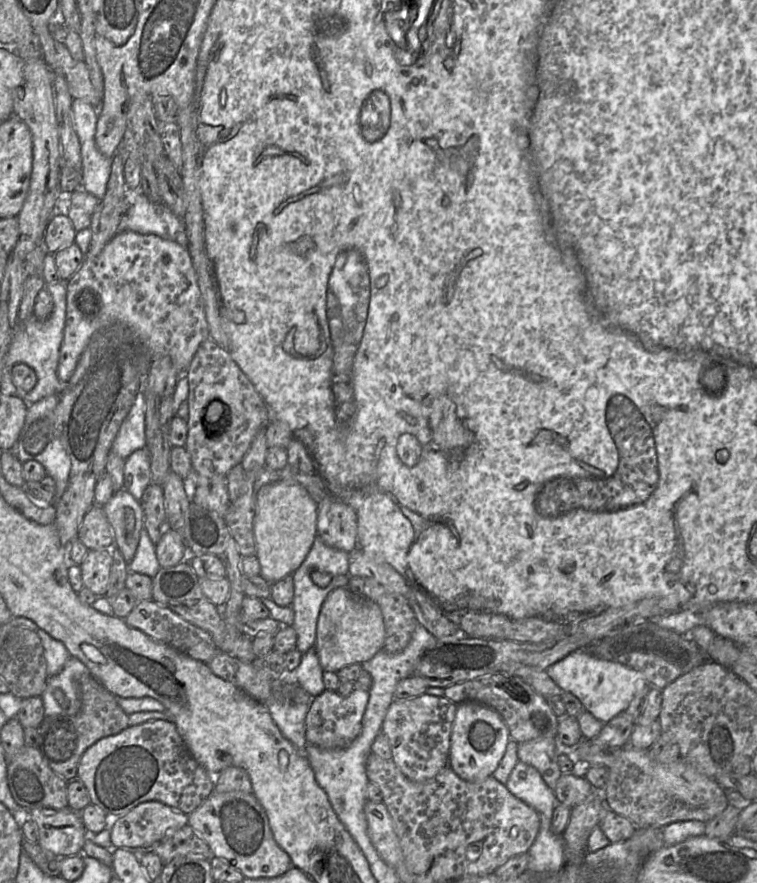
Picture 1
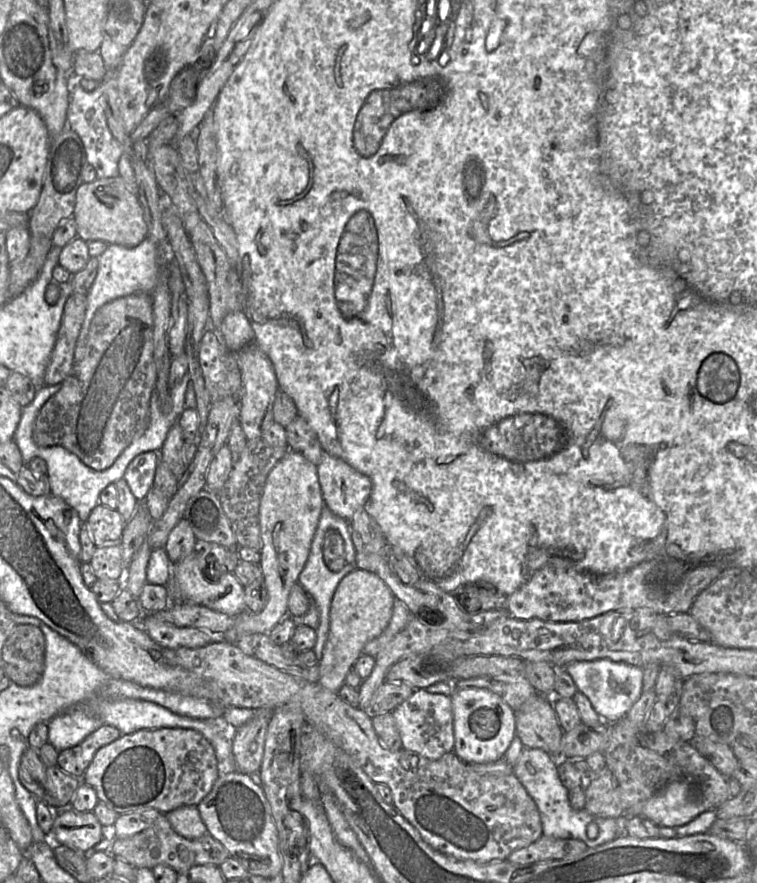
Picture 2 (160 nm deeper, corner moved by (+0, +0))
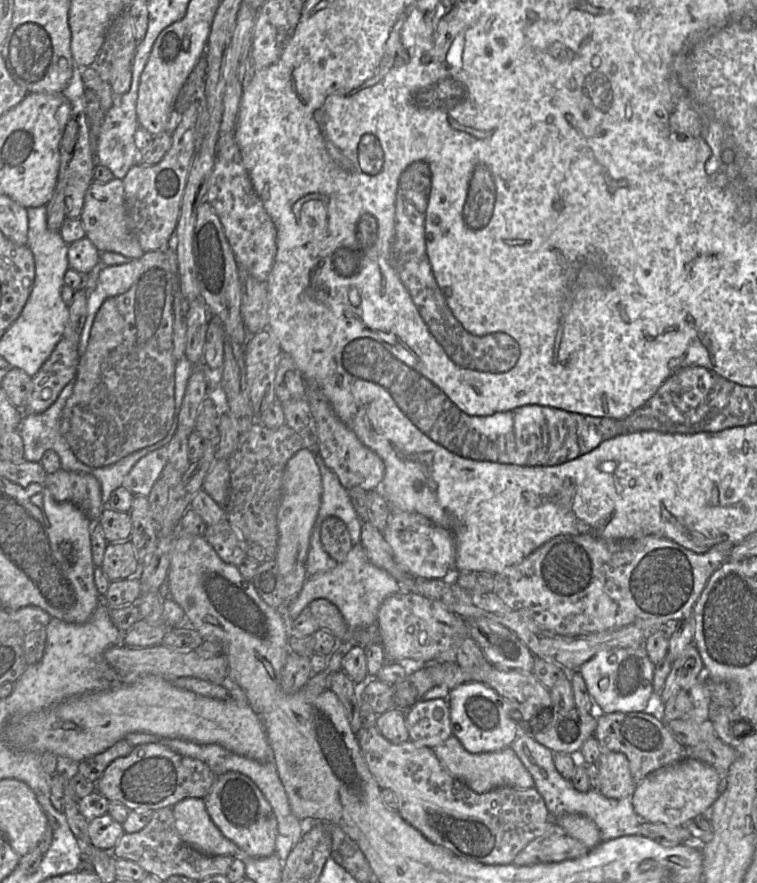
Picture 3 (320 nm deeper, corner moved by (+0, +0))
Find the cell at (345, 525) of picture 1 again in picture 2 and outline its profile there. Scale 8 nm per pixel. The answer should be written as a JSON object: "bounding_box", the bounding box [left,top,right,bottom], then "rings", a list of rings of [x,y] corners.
{"bounding_box":[317,451,370,521],"rings":[[[324,451],[317,469],[325,506],[335,515],[350,521],[357,510],[365,507],[370,497],[370,478]]]}

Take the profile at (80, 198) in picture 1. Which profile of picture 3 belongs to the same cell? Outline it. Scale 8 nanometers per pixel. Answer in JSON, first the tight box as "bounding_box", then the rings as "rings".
{"bounding_box":[79,178,144,259],"rings":[[[119,178],[106,183],[93,181],[86,190],[84,206],[79,217],[86,236],[99,252],[116,252],[129,259],[140,259],[144,254],[137,238],[127,225],[124,184]]]}

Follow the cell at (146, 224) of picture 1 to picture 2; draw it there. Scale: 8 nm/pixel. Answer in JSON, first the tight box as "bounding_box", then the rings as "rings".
{"bounding_box":[74,237,159,364],"rings":[[[147,237],[138,246],[127,248],[117,244],[109,244],[99,257],[98,272],[95,281],[87,294],[87,308],[84,322],[77,339],[74,364],[80,362],[85,353],[90,324],[97,310],[115,299],[137,293],[151,293],[159,283],[158,266],[159,248]]]}

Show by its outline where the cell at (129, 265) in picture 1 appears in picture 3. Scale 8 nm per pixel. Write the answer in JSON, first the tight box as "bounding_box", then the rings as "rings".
{"bounding_box":[21,327,80,415],"rings":[[[68,327],[53,352],[32,377],[32,390],[26,405],[21,409],[23,415],[40,414],[55,403],[63,388],[73,382],[80,355],[78,342],[80,333]]]}

